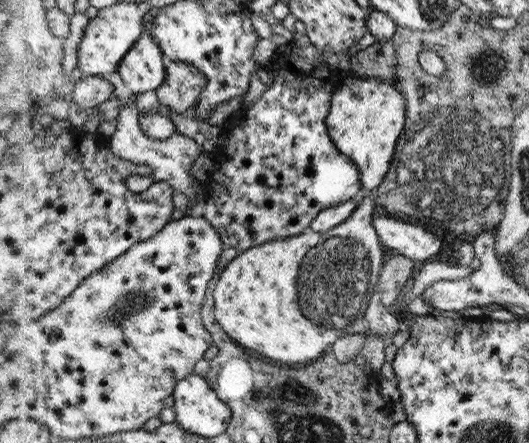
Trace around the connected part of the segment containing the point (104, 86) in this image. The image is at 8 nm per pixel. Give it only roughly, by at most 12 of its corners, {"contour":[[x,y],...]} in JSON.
{"contour":[[102,77],[76,82],[74,101],[88,112],[115,97]]}

